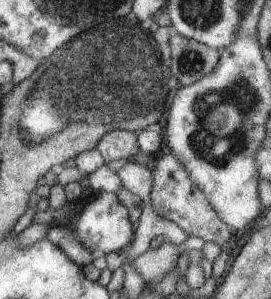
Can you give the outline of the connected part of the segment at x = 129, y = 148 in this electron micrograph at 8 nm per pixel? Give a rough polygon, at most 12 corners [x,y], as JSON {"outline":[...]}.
{"outline":[[115,129],[96,144],[106,163],[139,152],[133,131]]}

